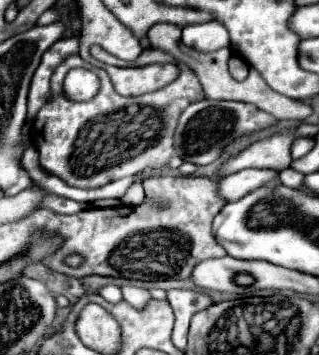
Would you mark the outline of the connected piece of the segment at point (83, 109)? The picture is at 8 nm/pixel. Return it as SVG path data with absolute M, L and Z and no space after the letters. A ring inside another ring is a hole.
M70 56L52 74L54 98L44 104L32 124L30 138L40 152L40 166L74 188L100 188L112 180L146 168L164 168L174 154L174 130L186 106L206 98L194 72L180 62L180 76L168 86L142 96L120 96L108 74L80 56ZM72 68L90 68L100 78L100 94L90 102L70 102L60 94L64 76Z

